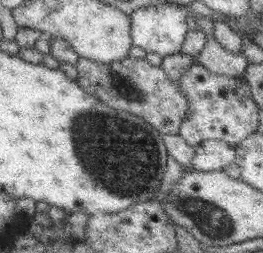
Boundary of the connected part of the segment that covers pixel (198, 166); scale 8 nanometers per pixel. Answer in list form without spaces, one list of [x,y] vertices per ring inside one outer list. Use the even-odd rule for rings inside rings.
[[[206,140],[193,148],[189,169],[202,172],[220,171],[234,163],[234,159],[235,147],[218,140]]]

